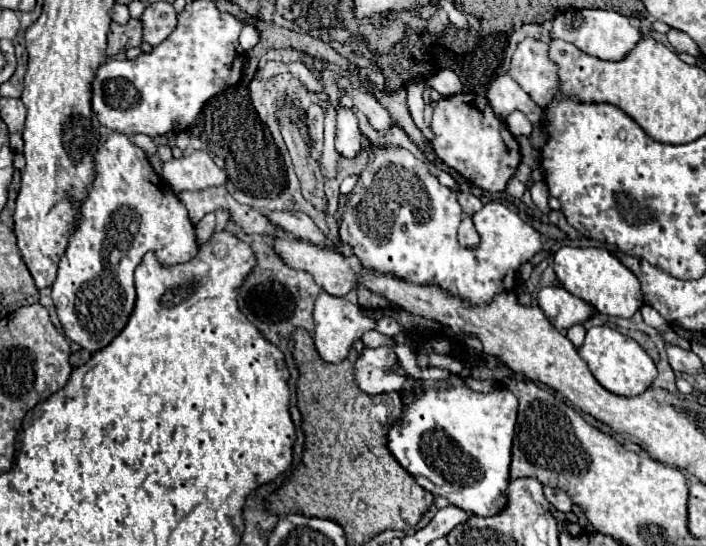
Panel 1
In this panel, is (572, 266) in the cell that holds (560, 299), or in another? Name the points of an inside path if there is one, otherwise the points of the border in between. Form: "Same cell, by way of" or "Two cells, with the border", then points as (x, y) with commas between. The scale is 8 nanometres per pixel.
Two cells, with the border (559, 285), (569, 291), (571, 295), (591, 303), (597, 312)

